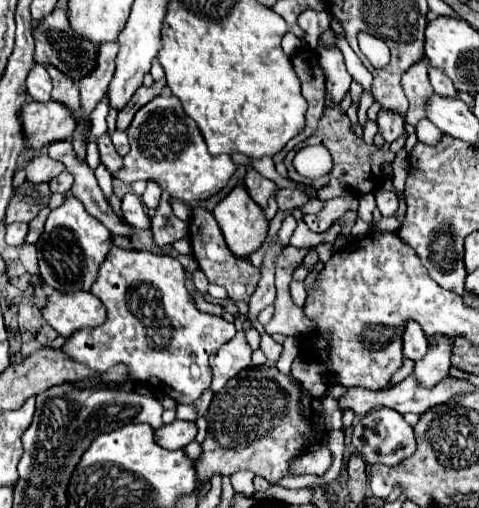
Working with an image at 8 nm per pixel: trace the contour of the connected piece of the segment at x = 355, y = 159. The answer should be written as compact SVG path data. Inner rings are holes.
M326 105L324 115L322 115L322 119L320 119L320 123L318 123L318 129L316 129L306 141L302 141L300 145L296 145L296 147L286 155L286 159L284 159L284 161L288 161L288 163L284 163L284 165L292 169L292 175L294 175L296 179L300 179L302 175L300 175L300 173L294 169L294 165L292 165L294 155L296 155L304 145L318 145L318 143L322 143L322 145L332 153L334 169L332 169L328 175L310 181L310 185L314 185L316 189L320 189L322 185L326 185L326 183L332 179L332 175L334 175L334 177L342 179L344 183L348 183L358 195L372 193L374 187L376 187L376 181L382 181L382 169L380 169L380 165L382 165L384 161L394 161L394 153L392 153L392 151L384 153L382 149L378 149L378 147L374 147L374 145L366 145L360 137L356 137L356 135L352 133L348 117L346 117L340 109L332 109L332 105Z

